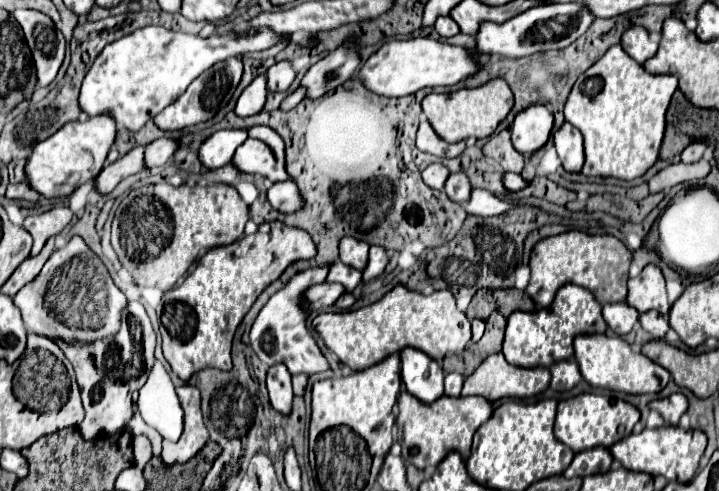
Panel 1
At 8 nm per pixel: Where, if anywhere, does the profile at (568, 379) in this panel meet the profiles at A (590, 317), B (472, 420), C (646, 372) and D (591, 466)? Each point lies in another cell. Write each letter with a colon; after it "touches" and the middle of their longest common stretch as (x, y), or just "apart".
A: touches (559, 360)
B: apart
C: touches (578, 368)
D: apart

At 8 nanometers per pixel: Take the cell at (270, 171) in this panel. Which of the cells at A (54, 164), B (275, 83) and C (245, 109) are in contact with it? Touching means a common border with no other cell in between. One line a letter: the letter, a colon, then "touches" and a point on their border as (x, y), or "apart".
A: apart
B: apart
C: apart

